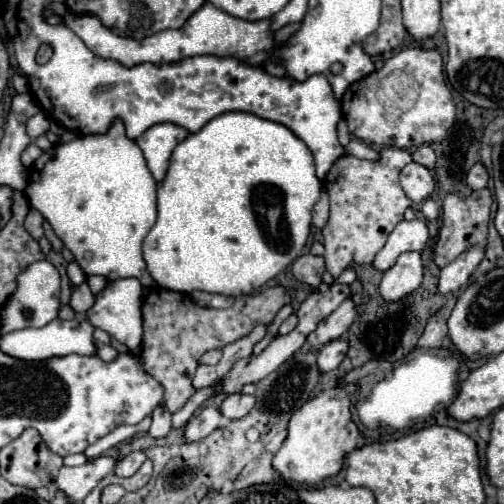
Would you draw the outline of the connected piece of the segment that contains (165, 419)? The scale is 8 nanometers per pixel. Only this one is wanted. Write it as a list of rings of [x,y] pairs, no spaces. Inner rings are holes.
[[[159,405],[155,411],[153,411],[153,423],[151,423],[151,429],[149,429],[149,435],[155,437],[155,439],[161,439],[161,437],[167,437],[167,433],[171,431],[171,413]]]

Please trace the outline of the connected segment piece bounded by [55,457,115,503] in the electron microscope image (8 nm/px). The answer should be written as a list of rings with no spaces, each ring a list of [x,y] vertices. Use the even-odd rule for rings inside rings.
[[[97,457],[89,459],[85,465],[79,467],[61,467],[55,483],[69,497],[69,501],[81,503],[99,485],[99,481],[113,469],[115,469],[115,459]]]

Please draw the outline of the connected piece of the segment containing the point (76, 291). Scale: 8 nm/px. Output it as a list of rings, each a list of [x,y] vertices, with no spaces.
[[[87,283],[71,285],[71,309],[77,313],[85,313],[93,305],[93,293]]]

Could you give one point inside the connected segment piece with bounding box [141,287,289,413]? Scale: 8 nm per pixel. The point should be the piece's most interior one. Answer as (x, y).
(177, 332)

